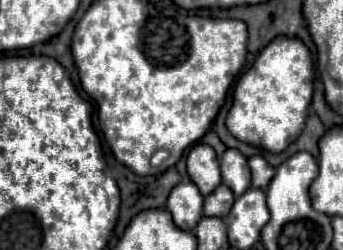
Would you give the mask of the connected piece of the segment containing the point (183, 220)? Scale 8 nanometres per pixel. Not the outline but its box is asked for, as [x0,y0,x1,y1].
[167,183,203,231]

